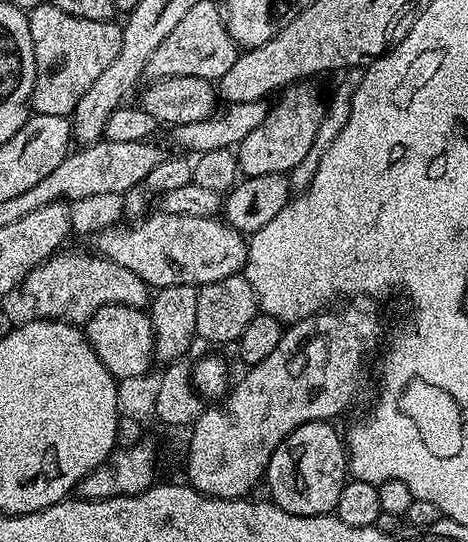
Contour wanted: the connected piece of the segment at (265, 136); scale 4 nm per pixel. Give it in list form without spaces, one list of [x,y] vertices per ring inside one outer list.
[[[300,82],[292,84],[290,88],[284,88],[278,93],[279,100],[270,105],[267,117],[261,126],[250,131],[249,136],[237,145],[237,155],[239,157],[239,170],[244,177],[260,176],[261,174],[277,174],[278,172],[289,174],[309,154],[309,149],[313,147],[313,138],[317,138],[317,126],[321,126],[321,118],[325,111],[325,96],[314,88],[314,83]]]

